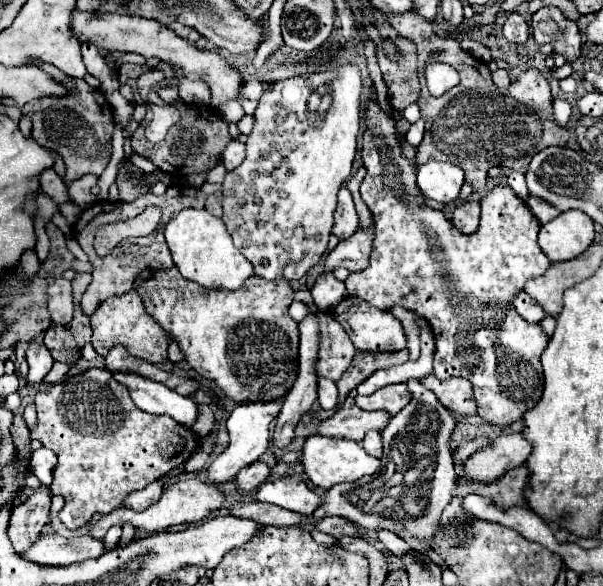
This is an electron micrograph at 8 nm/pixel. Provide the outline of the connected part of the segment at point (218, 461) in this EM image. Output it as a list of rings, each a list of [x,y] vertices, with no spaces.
[[[269,401],[269,403],[241,403],[231,411],[231,415],[227,419],[229,421],[227,429],[229,429],[231,441],[229,441],[227,449],[211,461],[211,465],[207,469],[207,481],[209,483],[219,485],[219,483],[231,481],[239,473],[239,469],[243,469],[249,463],[255,463],[267,451],[269,423],[277,417],[279,409],[281,409],[279,401]]]

